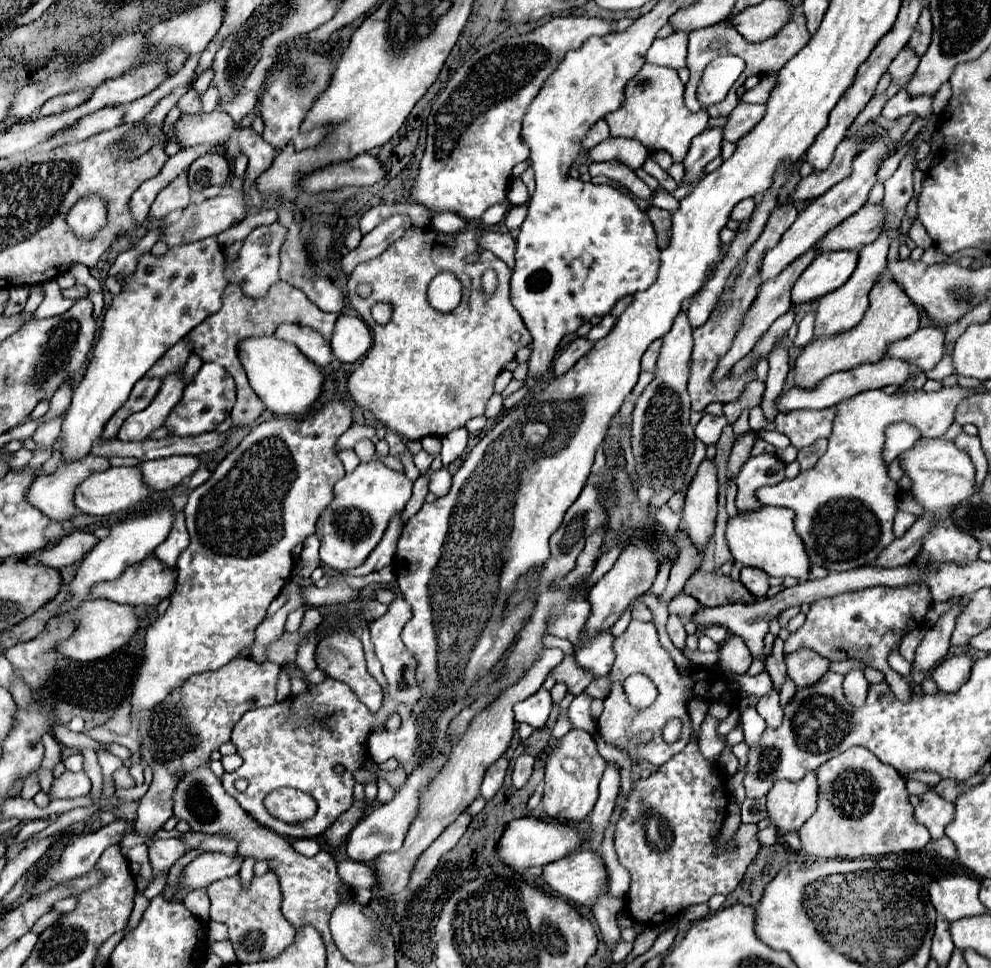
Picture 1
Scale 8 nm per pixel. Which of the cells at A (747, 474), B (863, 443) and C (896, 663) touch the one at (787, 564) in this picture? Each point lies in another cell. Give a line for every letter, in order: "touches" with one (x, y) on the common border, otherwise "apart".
A: touches (753, 510)
B: touches (794, 527)
C: apart

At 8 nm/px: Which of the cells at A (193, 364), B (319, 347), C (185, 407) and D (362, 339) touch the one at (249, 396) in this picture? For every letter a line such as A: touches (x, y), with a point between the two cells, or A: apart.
A: touches (198, 356)
B: touches (308, 326)
C: touches (232, 379)
D: touches (333, 327)

